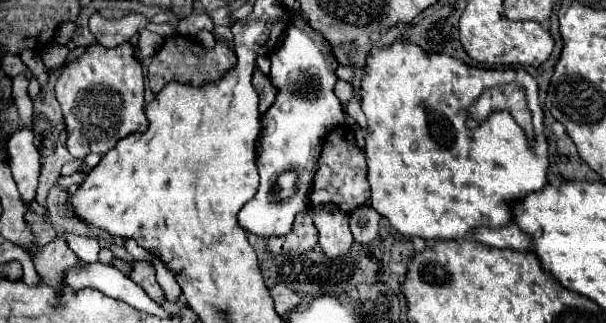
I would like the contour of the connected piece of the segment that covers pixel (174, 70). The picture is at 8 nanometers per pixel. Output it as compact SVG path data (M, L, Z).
M173 35L173 37L165 39L163 47L153 55L147 77L149 77L151 91L157 95L169 81L179 81L179 83L191 85L191 87L199 87L199 85L207 85L211 81L217 81L221 75L231 71L235 67L235 63L237 63L235 53L227 45L223 45L219 41L211 51L207 51L207 49L203 51L197 41L181 37L181 35Z

